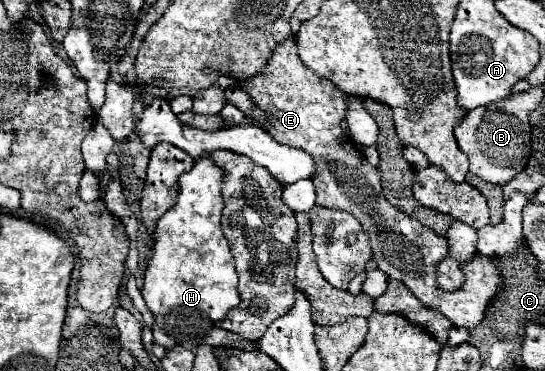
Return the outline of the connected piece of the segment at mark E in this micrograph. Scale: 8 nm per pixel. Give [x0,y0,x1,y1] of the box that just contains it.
[240,40,506,328]

